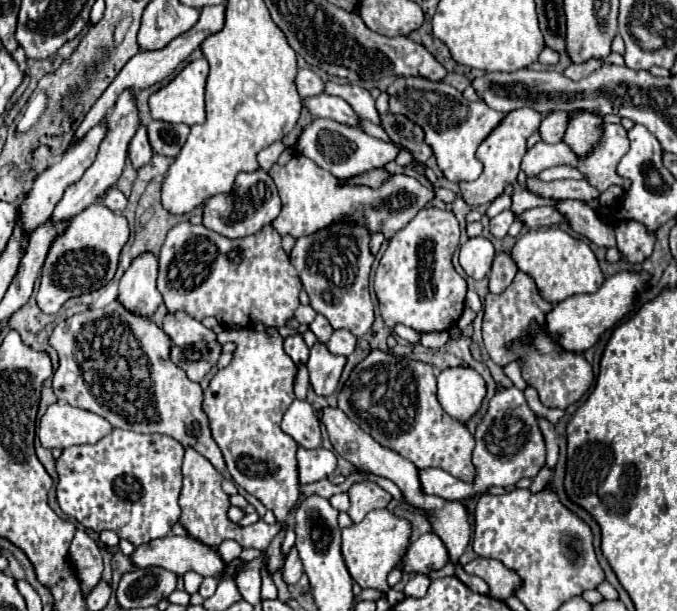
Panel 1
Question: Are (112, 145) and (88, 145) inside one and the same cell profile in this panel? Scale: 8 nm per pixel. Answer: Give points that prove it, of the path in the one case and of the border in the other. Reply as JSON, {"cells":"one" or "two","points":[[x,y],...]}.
{"cells":"two","points":[[51,216],[66,189],[72,183],[81,179],[86,169],[96,160],[101,142],[104,141],[108,134],[108,126],[105,120]]}

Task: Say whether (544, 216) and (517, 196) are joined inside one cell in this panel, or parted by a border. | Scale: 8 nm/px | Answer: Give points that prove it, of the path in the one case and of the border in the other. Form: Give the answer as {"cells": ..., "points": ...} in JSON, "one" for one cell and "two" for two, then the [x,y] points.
{"cells":"two","points":[[516,217],[520,215],[520,213],[523,213],[526,209],[541,206],[554,206]]}

